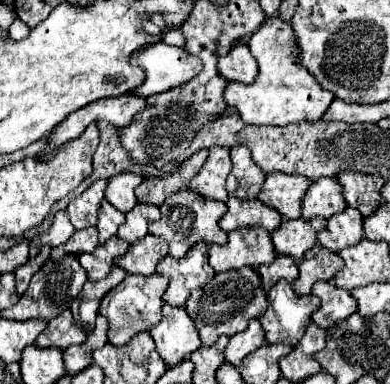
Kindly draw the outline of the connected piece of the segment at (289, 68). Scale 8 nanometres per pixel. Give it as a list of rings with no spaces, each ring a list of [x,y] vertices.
[[[279,16],[267,18],[261,28],[249,38],[251,54],[257,61],[259,72],[253,84],[229,84],[225,88],[225,102],[239,112],[243,122],[247,124],[273,124],[285,126],[289,122],[301,120],[317,120],[325,114],[335,94],[323,90],[319,82],[309,74],[309,70],[301,64],[297,38],[289,22]]]

